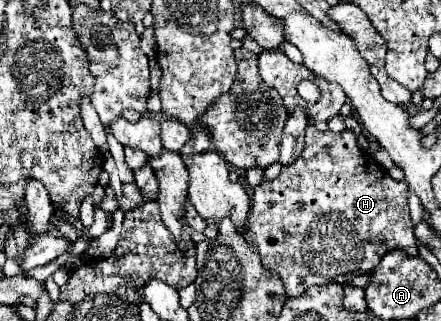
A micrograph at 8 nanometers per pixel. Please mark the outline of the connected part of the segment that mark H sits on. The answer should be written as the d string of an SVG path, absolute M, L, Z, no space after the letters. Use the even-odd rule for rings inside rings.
M308 126L306 130L306 140L304 140L304 150L302 154L288 166L282 166L282 172L278 174L278 178L274 180L266 180L264 184L260 184L256 190L254 190L254 196L252 196L252 208L250 208L250 214L248 214L248 220L246 220L246 228L248 230L242 230L242 238L252 246L252 250L262 258L262 264L276 270L280 276L282 276L282 282L284 282L284 288L286 288L286 296L298 296L302 294L304 290L308 290L310 286L314 284L348 284L354 276L358 274L368 274L372 272L382 256L394 248L400 248L404 250L410 258L420 258L420 250L416 246L416 238L414 238L414 222L410 218L410 210L408 210L408 186L404 186L404 180L396 182L388 176L388 172L366 152L358 146L358 140L356 140L356 134L352 130L344 130L344 132L332 132L332 130L326 130L326 132L318 132L314 126Z

